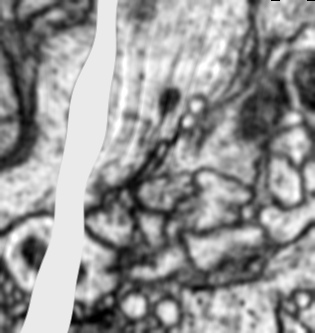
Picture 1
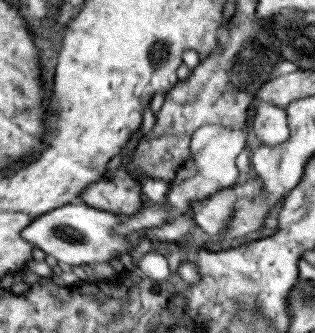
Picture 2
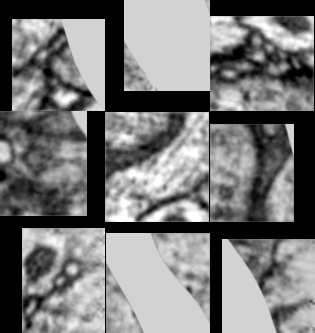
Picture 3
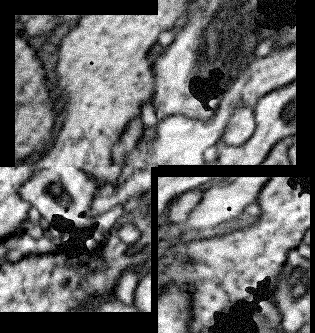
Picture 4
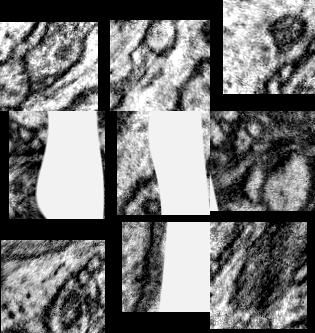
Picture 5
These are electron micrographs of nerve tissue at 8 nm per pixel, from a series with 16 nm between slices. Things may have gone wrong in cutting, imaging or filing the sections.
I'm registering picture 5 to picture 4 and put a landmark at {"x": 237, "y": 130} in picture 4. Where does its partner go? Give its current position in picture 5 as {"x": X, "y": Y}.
{"x": 158, "y": 34}

